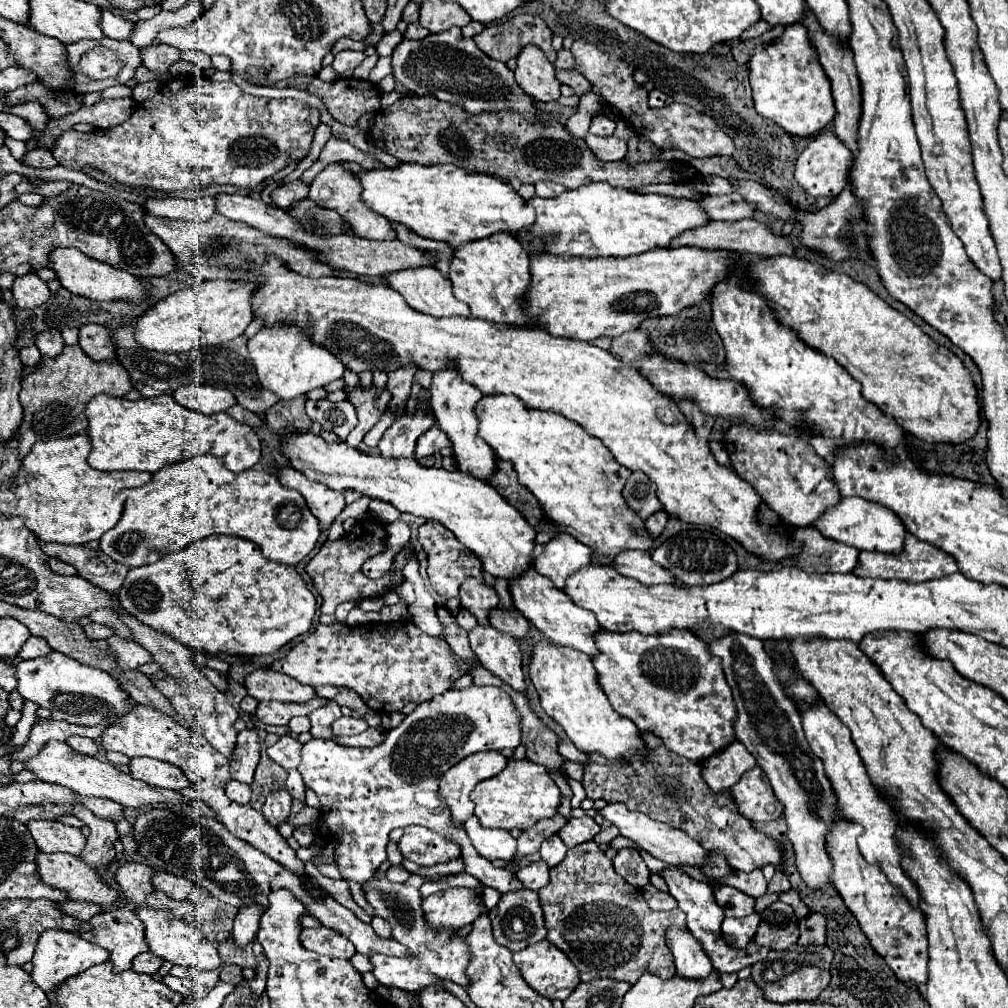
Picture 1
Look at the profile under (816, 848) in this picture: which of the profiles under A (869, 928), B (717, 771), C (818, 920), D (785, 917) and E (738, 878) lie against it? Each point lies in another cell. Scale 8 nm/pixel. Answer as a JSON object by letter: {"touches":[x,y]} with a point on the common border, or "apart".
{"A":{"touches":[827,851]},"B":{"touches":[748,750]},"C":"apart","D":"apart","E":"apart"}

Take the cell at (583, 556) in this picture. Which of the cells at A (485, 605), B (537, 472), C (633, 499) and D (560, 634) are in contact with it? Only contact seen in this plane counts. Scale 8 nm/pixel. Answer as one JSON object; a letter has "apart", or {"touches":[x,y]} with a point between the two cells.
{"A":"apart","B":{"touches":[580,543]},"C":"apart","D":{"touches":[548,579]}}

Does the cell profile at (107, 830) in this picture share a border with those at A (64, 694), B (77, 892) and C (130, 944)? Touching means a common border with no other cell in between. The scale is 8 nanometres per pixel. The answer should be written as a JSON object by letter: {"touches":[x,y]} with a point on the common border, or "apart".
{"A":"apart","B":{"touches":[87,865]},"C":"apart"}

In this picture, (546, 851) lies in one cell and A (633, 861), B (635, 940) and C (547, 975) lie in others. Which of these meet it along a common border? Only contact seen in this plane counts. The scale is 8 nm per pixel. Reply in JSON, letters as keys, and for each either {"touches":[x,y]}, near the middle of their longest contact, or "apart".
{"A":"apart","B":{"touches":[561,861]},"C":"apart"}

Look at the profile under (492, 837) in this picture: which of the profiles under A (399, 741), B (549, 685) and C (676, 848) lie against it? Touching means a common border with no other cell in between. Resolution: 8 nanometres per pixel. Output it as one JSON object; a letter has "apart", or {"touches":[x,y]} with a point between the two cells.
{"A":{"touches":[473,846]},"B":"apart","C":"apart"}

